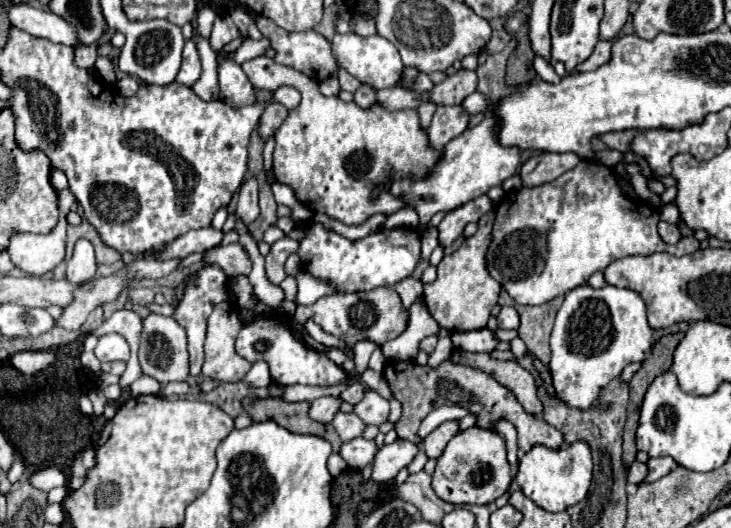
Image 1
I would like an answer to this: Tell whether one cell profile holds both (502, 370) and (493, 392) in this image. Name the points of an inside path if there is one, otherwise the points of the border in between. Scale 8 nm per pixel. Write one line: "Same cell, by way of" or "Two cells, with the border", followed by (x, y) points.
Two cells, with the border (474, 367), (474, 369), (489, 373), (493, 378), (496, 378), (496, 381), (500, 385), (504, 385), (506, 389), (509, 389), (519, 402)

